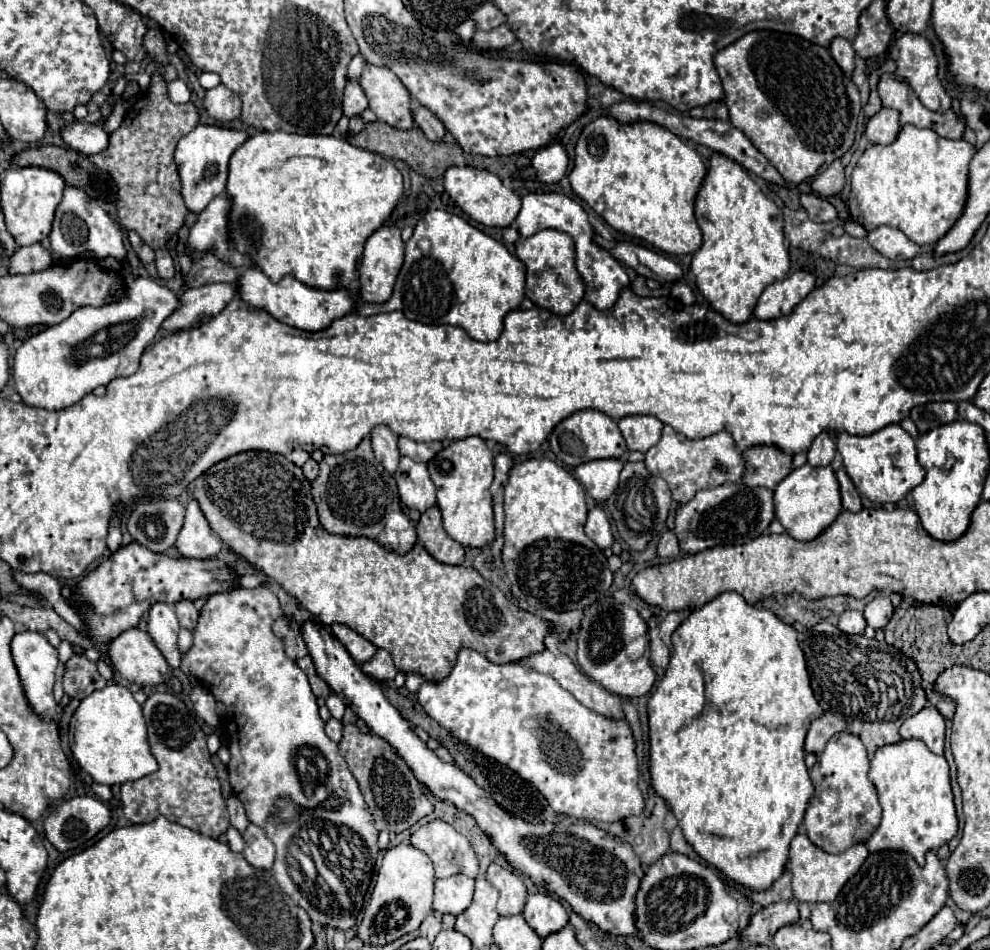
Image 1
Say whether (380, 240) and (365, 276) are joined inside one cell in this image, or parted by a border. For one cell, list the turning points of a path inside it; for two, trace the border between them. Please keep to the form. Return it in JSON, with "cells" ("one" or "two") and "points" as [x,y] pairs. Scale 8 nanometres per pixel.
{"cells":"one","points":[[373,257]]}

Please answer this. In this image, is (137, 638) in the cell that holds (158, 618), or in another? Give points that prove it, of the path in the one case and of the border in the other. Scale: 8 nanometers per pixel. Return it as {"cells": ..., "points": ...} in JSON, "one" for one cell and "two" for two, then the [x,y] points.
{"cells":"two","points":[[144,627],[149,632],[154,644],[157,645],[165,656],[171,670]]}

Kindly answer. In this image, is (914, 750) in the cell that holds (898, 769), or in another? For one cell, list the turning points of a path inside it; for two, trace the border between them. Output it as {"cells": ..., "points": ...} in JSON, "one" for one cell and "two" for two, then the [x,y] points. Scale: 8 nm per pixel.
{"cells":"one","points":[[903,759]]}

